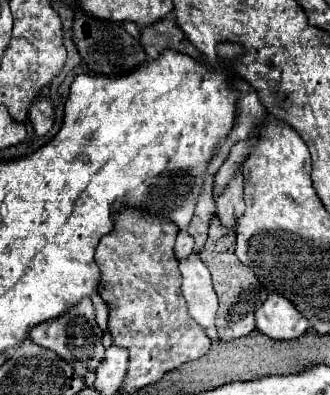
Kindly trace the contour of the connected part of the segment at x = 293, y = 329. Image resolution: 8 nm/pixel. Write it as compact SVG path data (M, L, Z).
M270 294L256 310L256 328L270 338L292 340L302 336L310 324L284 296Z

